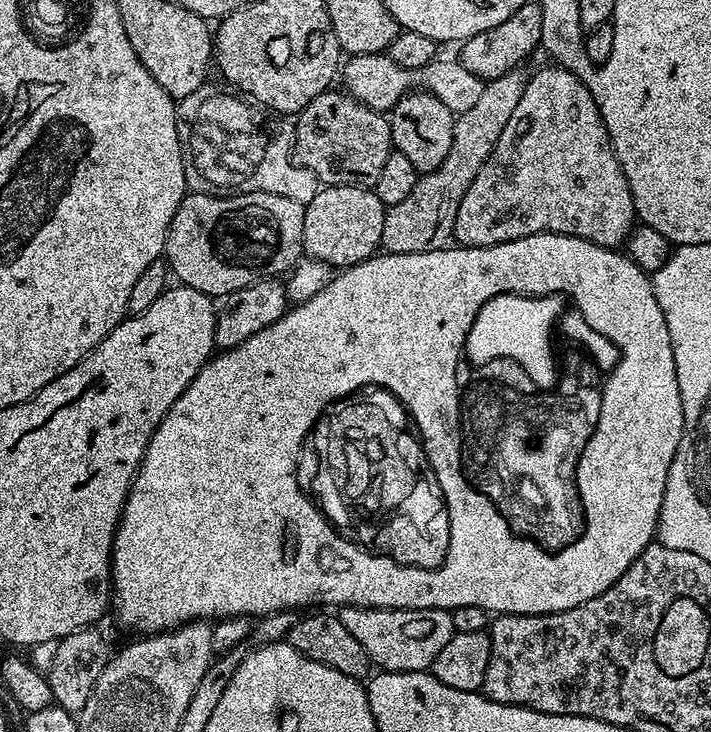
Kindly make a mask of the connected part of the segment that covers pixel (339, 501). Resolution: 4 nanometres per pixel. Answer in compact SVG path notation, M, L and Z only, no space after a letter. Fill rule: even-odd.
M372 386L353 392L339 401L338 406L321 412L312 436L313 442L316 446L316 481L311 491L320 511L337 532L361 549L375 552L377 556L389 556L408 568L433 569L444 565L450 542L450 522L440 483L437 480L380 480L380 470L388 472L390 468L400 468L404 454L424 452L423 443L406 419L404 405L391 392ZM428 524L432 524L432 532L424 532ZM384 527L401 528L400 536L376 536Z

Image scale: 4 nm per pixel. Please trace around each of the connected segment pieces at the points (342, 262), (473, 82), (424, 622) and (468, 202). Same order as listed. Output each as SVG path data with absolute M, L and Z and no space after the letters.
M329 184L321 187L320 192L314 194L310 203L304 205L302 222L304 256L310 260L321 260L322 263L336 270L343 270L355 264L361 264L363 260L369 260L371 256L377 255L381 247L385 211L385 204L372 188L359 188L353 184Z
M378 52L361 56L349 55L342 68L342 80L343 76L343 87L355 100L360 100L374 111L385 114L391 113L392 107L413 90L432 92L434 98L442 102L442 106L446 106L454 114L459 114L477 104L477 99L481 97L485 86L485 81L481 77L470 74L470 70L466 70L466 66L462 66L456 58L437 58L426 66L410 69L398 66L388 55Z
M344 606L338 615L342 626L362 645L362 650L372 659L377 669L385 672L426 672L431 669L434 658L446 642L450 642L452 633L456 631L452 621L452 613L446 608L359 608Z
M548 67L550 68L540 68L536 73L533 74L532 72L527 77L525 89L522 90L522 96L518 100L518 106L515 107L513 114L511 114L506 128L502 130L501 137L498 138L493 152L486 158L485 164L475 175L474 182L470 183L470 188L463 195L452 232L457 245L465 248L485 248L486 246L494 246L495 244L526 238L534 234L553 232L563 236L577 236L603 248L619 249L627 241L628 237L632 235L638 223L634 198L630 194L630 186L626 182L626 174L612 149L610 134L606 130L606 122L602 122L602 114L594 102L592 89L584 86L582 81L576 78L574 74L568 73L564 68Z

